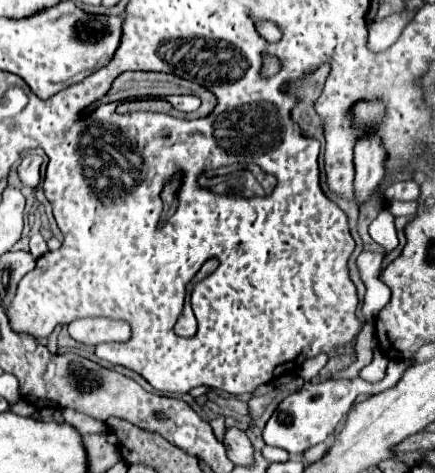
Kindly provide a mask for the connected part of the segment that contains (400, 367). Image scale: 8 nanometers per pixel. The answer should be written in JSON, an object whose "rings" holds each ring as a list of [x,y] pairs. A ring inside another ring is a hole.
{"rings":[[[389,361],[385,377],[377,383],[369,383],[361,377],[339,379],[339,381],[323,381],[323,383],[305,383],[303,389],[285,397],[277,405],[277,409],[273,411],[271,419],[267,421],[267,425],[263,429],[265,443],[285,449],[291,457],[301,457],[307,449],[325,441],[335,431],[337,423],[349,413],[357,395],[371,395],[373,391],[385,391],[389,387],[393,387],[401,379],[405,369],[407,369],[405,361]]]}

